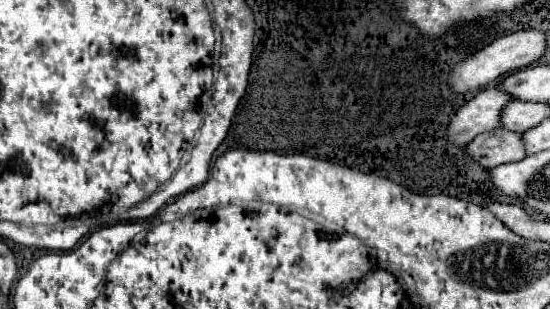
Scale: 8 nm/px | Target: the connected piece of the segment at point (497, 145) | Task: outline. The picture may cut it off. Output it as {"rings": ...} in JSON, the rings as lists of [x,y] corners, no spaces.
{"rings":[[[505,127],[477,135],[467,147],[469,155],[489,169],[527,157],[523,133],[511,133]]]}

